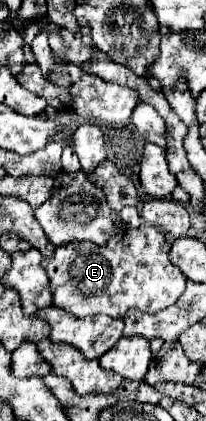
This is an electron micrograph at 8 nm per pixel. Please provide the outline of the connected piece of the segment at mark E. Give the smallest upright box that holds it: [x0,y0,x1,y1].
[42,226,186,318]

